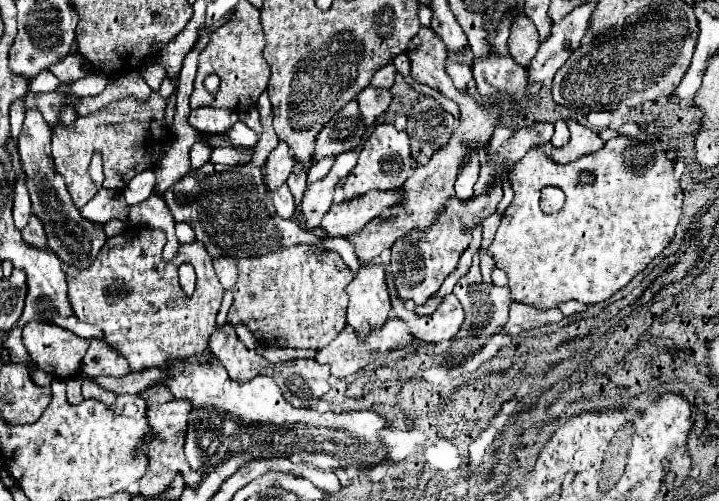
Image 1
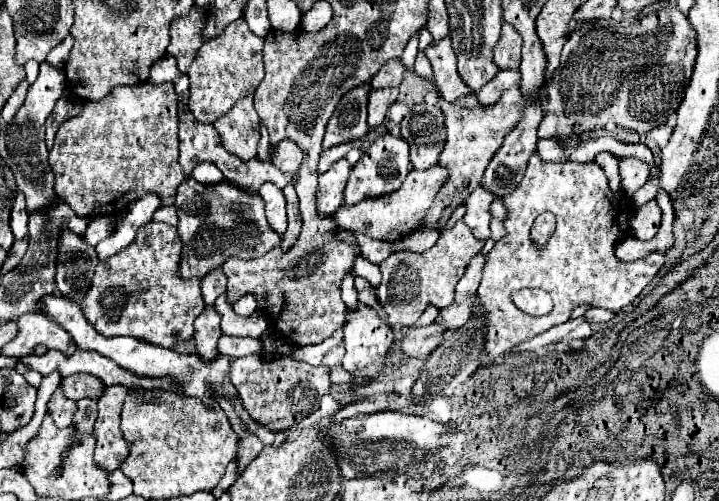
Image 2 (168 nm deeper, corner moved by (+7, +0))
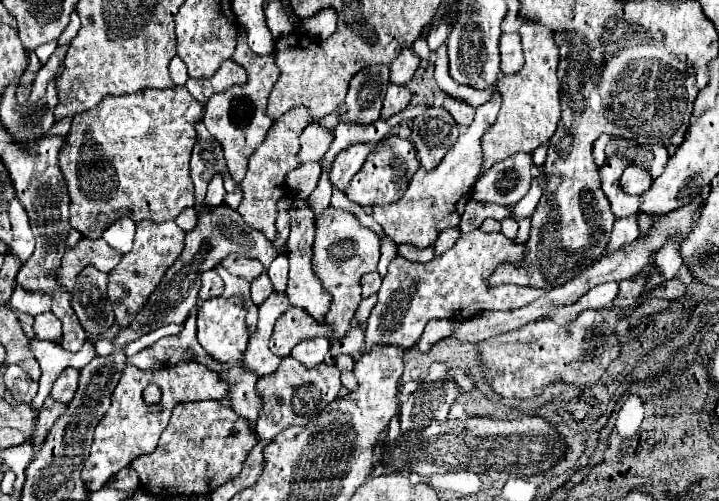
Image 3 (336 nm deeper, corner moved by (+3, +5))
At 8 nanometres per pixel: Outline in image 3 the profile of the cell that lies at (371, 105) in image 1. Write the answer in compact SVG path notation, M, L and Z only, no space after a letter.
M390 84L388 90L386 90L386 98L384 98L384 104L382 104L382 112L380 116L386 120L394 114L398 114L400 110L404 110L404 106L410 102L410 90L406 86L396 86L396 84Z

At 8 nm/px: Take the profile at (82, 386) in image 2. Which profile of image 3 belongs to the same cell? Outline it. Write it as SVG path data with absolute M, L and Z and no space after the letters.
M66 368L54 382L54 388L50 392L52 398L58 398L58 402L70 402L70 398L74 398L74 392L78 388L78 374L80 370L76 368Z

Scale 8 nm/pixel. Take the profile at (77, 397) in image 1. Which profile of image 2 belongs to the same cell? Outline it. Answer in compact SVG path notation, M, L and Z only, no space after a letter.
M58 389L50 399L50 415L56 427L68 427L72 423L74 413L76 413L76 401L66 399L62 395L62 389Z

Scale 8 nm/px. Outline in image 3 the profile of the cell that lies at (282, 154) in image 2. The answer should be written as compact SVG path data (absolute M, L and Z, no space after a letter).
M310 124L302 130L300 134L300 152L298 152L298 162L312 162L312 160L320 160L322 154L328 150L328 146L332 144L334 134L324 130L320 124Z

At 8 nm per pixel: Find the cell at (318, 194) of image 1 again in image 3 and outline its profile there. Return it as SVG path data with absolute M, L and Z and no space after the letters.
M354 144L346 150L342 150L336 160L332 162L332 172L330 172L330 182L338 190L346 190L352 176L362 168L366 156L370 154L370 148L366 144Z

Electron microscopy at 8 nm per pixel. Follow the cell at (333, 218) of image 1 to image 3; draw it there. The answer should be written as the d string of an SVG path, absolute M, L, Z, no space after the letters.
M494 88L490 100L476 108L474 122L468 128L460 130L458 142L446 152L444 160L434 170L418 168L418 172L410 180L404 196L398 202L372 208L372 218L384 228L384 232L390 240L394 240L396 244L412 242L416 246L428 246L428 244L436 242L438 234L444 228L456 226L460 222L460 216L464 212L466 202L470 200L472 186L474 186L476 174L482 164L480 138L482 138L484 130L494 124L494 118L498 116L500 106L502 106L502 94L498 92L498 88Z

